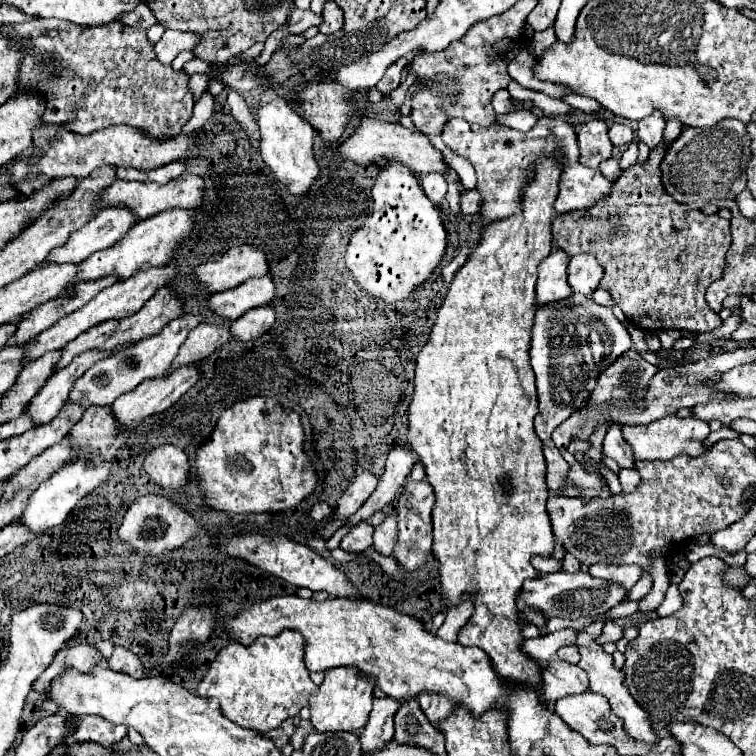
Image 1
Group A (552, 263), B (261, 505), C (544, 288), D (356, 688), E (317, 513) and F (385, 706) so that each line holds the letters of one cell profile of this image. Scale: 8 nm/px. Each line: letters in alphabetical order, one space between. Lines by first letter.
A C
B
D
E
F

